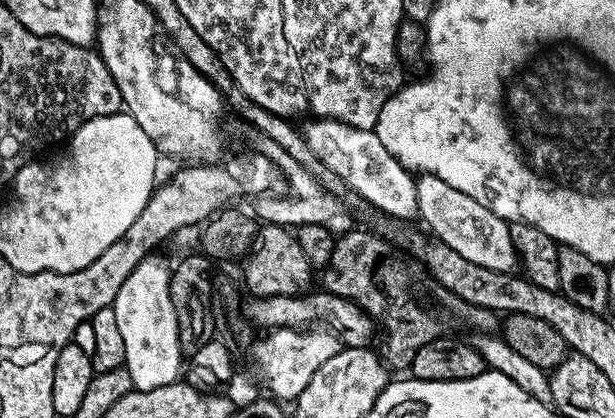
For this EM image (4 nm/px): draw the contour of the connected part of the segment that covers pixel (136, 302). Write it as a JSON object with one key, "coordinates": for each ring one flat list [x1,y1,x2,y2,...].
{"coordinates":[[160,254,147,255,135,269,131,269,131,277,123,281,119,293,115,297,112,309,123,336,123,353,125,354,125,368,131,373,134,388,139,391,159,389,163,385,178,382,183,371,183,352,179,341,179,321,175,317,175,305,171,301,169,288,170,264,161,263]]}

